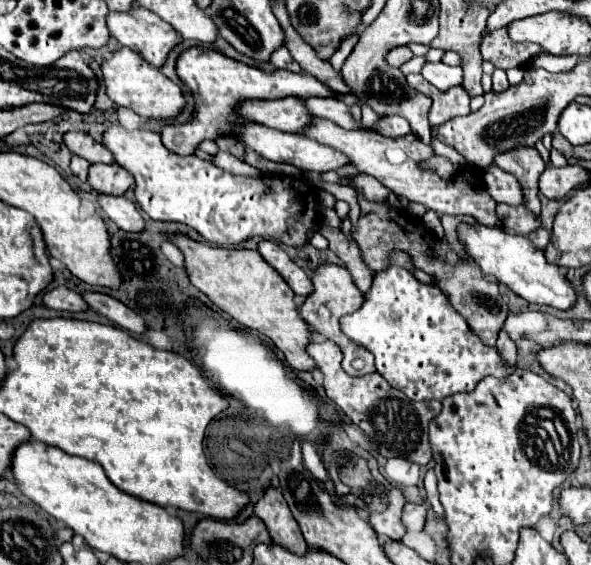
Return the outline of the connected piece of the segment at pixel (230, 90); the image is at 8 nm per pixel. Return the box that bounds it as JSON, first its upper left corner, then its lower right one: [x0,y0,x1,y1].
[162,48,338,156]

